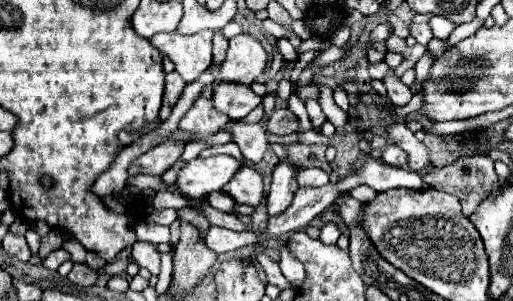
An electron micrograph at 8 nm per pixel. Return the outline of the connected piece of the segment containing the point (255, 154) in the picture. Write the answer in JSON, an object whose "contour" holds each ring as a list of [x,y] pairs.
{"contour":[[[228,121],[222,131],[232,135],[232,141],[240,147],[242,155],[252,165],[258,165],[262,161],[262,155],[268,149],[268,137],[266,137],[266,129],[260,123]]]}

